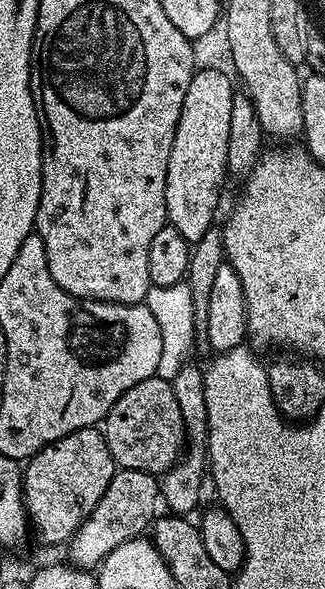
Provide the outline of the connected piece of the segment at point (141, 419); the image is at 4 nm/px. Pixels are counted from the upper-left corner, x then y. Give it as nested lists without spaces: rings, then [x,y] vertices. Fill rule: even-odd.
[[[158,375],[142,380],[136,386],[131,387],[125,395],[121,395],[121,398],[104,417],[101,429],[111,457],[114,459],[116,466],[122,469],[162,475],[181,458],[186,446],[181,407],[178,406],[177,399],[174,398],[170,380]]]

